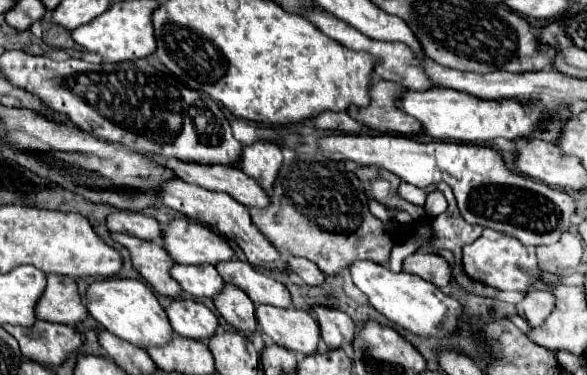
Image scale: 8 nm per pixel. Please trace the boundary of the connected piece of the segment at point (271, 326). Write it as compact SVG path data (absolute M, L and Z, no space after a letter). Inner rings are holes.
M257 306L255 310L261 330L271 336L279 346L295 354L315 354L321 340L317 320L303 310Z

